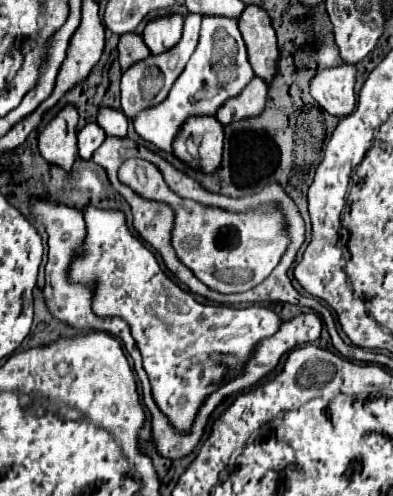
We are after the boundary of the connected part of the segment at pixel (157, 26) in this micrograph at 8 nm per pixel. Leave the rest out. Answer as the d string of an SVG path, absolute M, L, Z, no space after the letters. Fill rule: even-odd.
M170 15L154 19L144 29L144 43L152 55L160 55L174 47L182 37L182 17Z

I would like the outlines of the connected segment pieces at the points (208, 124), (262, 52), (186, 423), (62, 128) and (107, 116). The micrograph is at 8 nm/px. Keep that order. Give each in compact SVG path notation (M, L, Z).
M216 117L190 119L174 143L174 157L192 169L202 169L206 175L210 175L220 167L222 141L224 131Z
M248 5L242 13L242 19L238 21L238 29L246 43L248 61L254 69L254 75L270 85L276 75L280 51L276 45L276 33L270 25L266 11L256 5Z
M86 207L84 219L88 225L88 237L84 243L84 253L74 257L74 263L70 267L70 279L76 283L96 283L96 297L92 303L96 315L118 315L130 323L132 335L144 359L144 369L152 385L152 395L160 411L168 415L170 423L178 431L188 431L206 395L210 395L210 391L216 391L224 381L232 379L244 367L246 359L250 357L250 349L254 349L254 343L258 343L258 339L264 339L264 335L274 335L282 319L266 307L254 305L246 309L232 309L224 305L202 305L194 301L192 293L172 283L160 269L154 253L146 249L144 243L128 231L126 217L122 211L102 211Z
M64 107L40 133L40 155L50 163L66 171L72 169L76 159L76 107Z
M100 109L98 125L104 129L108 137L126 137L128 133L128 119L122 115L122 111L116 109Z

